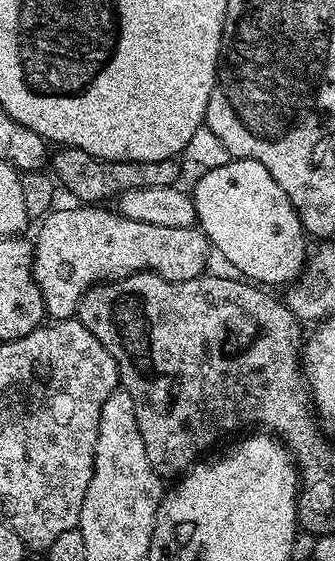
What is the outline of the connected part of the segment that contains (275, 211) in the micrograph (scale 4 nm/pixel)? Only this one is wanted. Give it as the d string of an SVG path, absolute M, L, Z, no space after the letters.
M232 158L225 165L204 170L192 190L193 208L196 211L198 226L209 240L210 246L223 255L224 259L244 278L267 286L287 285L300 276L307 260L305 241L307 235L302 227L298 213L283 187L275 182L263 163L254 160Z

